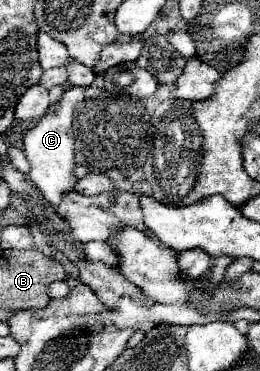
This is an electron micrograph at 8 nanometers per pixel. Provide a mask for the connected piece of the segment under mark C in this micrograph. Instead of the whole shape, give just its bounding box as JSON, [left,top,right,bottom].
[22,87,84,205]

